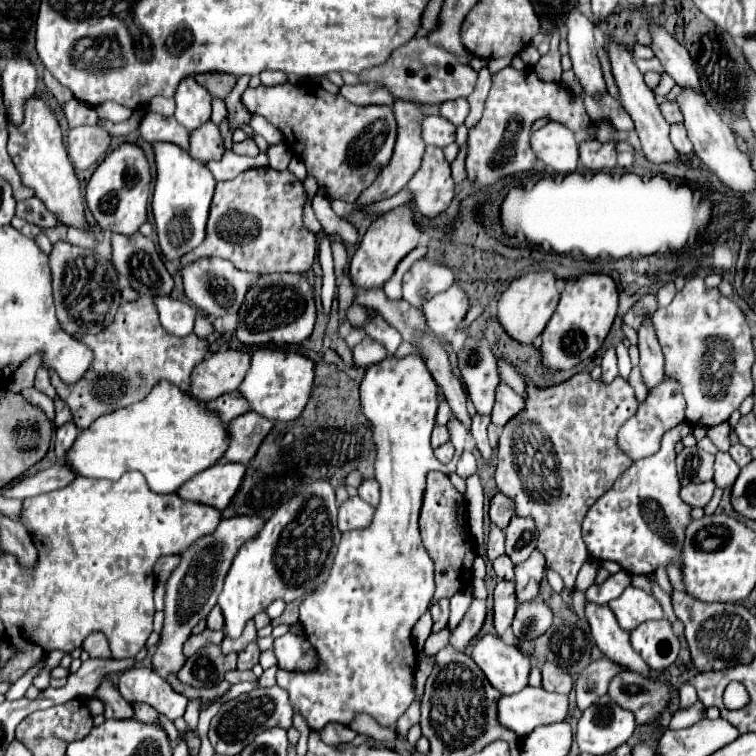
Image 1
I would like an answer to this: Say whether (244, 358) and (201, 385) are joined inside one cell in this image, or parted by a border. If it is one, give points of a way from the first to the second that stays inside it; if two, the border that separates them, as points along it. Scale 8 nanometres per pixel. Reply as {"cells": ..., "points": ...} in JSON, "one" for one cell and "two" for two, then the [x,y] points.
{"cells":"one","points":[[239,369],[227,371],[214,383]]}

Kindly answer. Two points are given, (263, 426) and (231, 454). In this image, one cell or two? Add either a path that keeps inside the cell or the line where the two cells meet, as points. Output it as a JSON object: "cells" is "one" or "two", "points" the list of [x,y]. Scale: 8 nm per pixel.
{"cells":"one","points":[[249,442]]}

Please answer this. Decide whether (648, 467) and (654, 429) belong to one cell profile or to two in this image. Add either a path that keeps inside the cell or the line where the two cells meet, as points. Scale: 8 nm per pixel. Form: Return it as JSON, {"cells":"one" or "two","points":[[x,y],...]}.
{"cells":"two","points":[[633,462],[657,453],[664,433],[672,430],[676,425],[685,422]]}

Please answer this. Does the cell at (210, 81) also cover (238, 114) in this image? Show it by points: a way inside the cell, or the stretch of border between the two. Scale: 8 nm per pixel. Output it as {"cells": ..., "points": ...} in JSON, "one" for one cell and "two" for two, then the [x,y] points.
{"cells":"two","points":[[225,100],[226,97],[228,97],[229,92],[231,92],[231,90],[236,86],[237,78]]}

